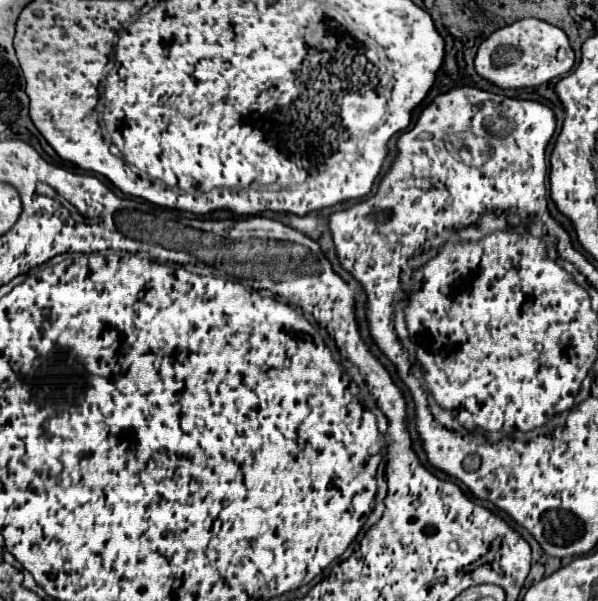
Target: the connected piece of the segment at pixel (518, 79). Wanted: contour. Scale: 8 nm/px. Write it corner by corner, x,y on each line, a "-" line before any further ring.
525,18
515,24
495,30
479,44
475,56
475,72
497,88
529,88
559,78
571,70
575,54
563,30
535,18

